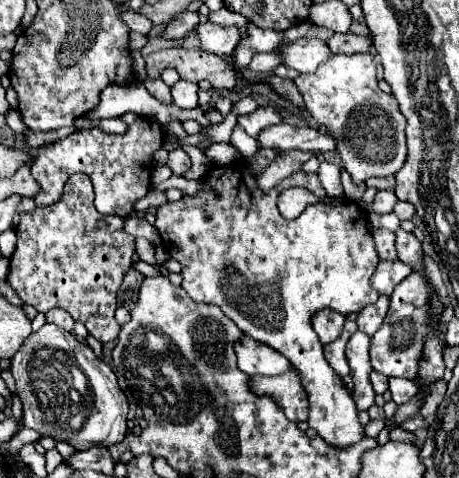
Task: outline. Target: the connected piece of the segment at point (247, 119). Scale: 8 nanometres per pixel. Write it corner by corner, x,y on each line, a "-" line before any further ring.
262,106
262,108
258,108
256,112
252,112
252,114
240,114
238,116
238,124
254,138
262,128
266,128
266,126
272,126
272,124
280,124
284,118
282,118
282,114
276,110
276,108
272,108
272,106

